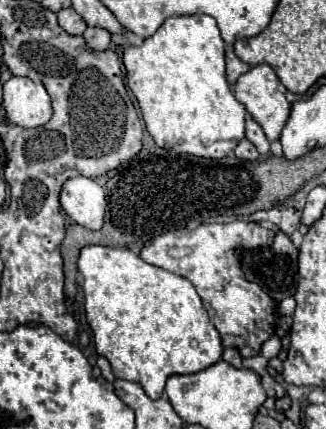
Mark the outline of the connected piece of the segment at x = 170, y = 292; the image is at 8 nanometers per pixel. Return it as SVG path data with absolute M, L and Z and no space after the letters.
M86 245L78 257L78 271L84 277L84 309L88 325L94 333L96 351L110 361L112 373L118 379L140 383L150 399L158 399L164 391L164 383L170 375L186 375L202 371L222 357L222 341L218 331L208 319L200 295L194 285L166 269L146 263L140 255L124 247Z

